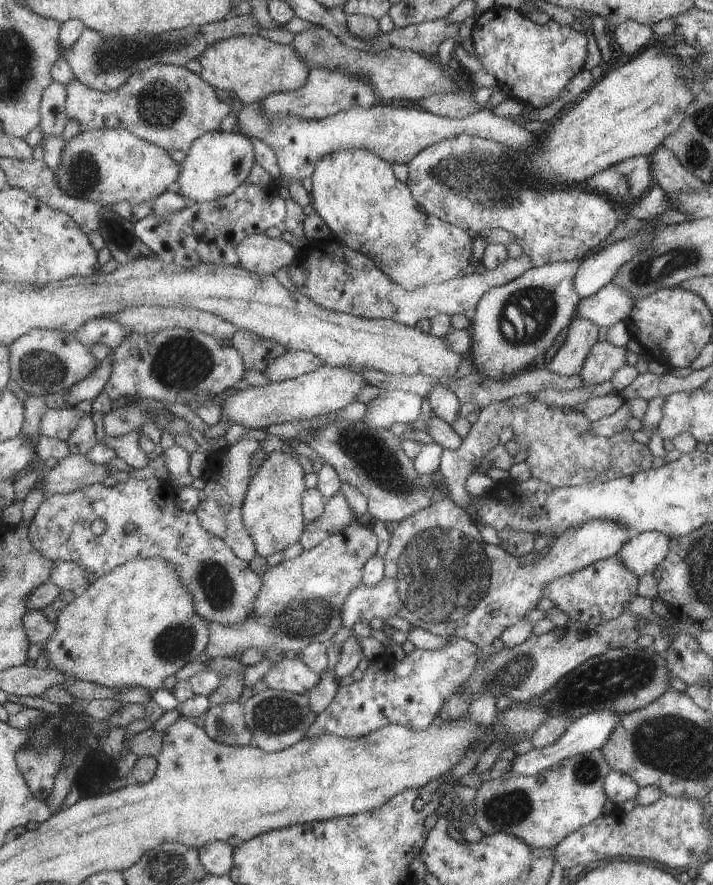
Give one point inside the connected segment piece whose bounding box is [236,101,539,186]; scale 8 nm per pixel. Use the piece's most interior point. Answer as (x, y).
(396, 134)

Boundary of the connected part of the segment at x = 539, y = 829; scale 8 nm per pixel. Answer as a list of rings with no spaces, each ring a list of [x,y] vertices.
[[[600,749],[579,753],[532,775],[499,774],[478,786],[472,819],[484,835],[504,832],[533,847],[552,849],[576,828],[602,814],[607,798],[604,780],[611,770]]]

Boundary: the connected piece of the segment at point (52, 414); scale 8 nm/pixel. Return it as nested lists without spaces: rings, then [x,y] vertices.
[[[76,407],[49,409],[41,421],[42,434],[65,442],[79,428],[83,416],[85,413]]]

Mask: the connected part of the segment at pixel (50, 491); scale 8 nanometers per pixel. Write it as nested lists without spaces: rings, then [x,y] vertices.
[[[71,453],[48,472],[42,488],[45,496],[72,493],[102,483],[111,473],[107,464],[95,464],[87,455]]]

